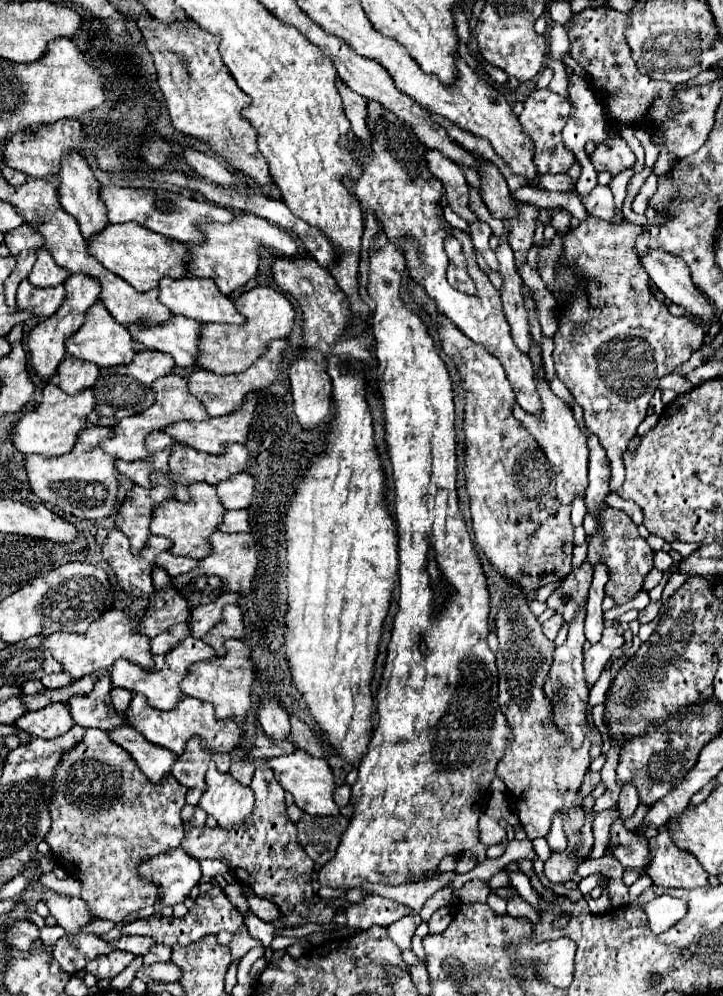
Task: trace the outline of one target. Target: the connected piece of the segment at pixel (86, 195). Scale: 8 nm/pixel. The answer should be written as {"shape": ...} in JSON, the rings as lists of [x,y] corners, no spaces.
{"shape":[[[67,151],[63,155],[63,161],[61,161],[61,169],[57,173],[59,177],[59,187],[57,187],[57,195],[59,195],[59,203],[61,207],[71,215],[75,217],[75,221],[79,223],[81,227],[81,233],[85,239],[93,237],[99,233],[99,229],[105,229],[109,225],[107,221],[107,209],[103,205],[103,201],[99,199],[99,181],[95,179],[93,171],[89,169],[85,157],[79,153],[79,151]]]}

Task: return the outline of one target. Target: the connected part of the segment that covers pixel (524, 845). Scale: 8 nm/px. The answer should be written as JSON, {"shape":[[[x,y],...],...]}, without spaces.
{"shape":[[[517,839],[509,841],[503,857],[499,859],[499,869],[503,865],[507,865],[509,861],[515,861],[515,859],[535,859],[535,851],[533,851],[529,839],[525,839],[525,841],[517,841]]]}

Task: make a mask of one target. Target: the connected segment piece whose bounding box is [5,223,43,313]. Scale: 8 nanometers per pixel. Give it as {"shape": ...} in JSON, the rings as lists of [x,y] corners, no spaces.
{"shape":[[[23,223],[21,227],[17,227],[5,235],[5,245],[9,247],[11,255],[15,255],[15,259],[17,259],[17,267],[5,281],[5,301],[13,313],[17,287],[31,273],[33,263],[35,263],[35,251],[39,247],[43,247],[43,237],[31,225]]]}

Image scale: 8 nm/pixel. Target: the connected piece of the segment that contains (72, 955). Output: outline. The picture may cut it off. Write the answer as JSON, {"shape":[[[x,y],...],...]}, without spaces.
{"shape":[[[75,933],[75,935],[65,935],[55,943],[53,957],[63,967],[63,971],[73,975],[75,971],[85,969],[87,961],[99,955],[105,955],[109,951],[113,951],[113,947],[101,937],[91,935],[91,933],[89,935]]]}

